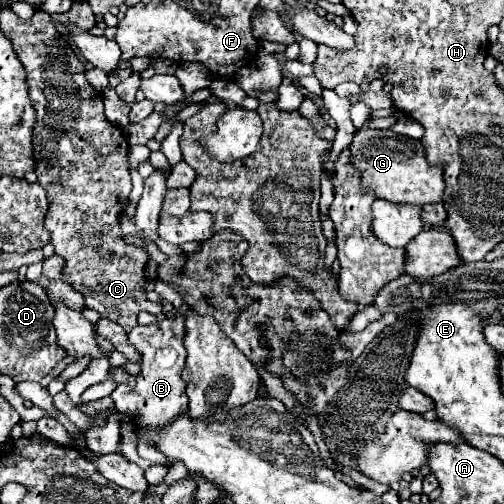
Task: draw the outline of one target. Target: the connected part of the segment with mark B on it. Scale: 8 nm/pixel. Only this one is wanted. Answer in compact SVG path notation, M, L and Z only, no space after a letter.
M184 315L180 317L166 317L162 321L150 323L150 325L138 325L128 333L130 343L142 353L142 373L136 377L136 385L130 391L126 385L118 385L112 391L112 399L118 411L130 413L136 417L136 423L140 425L140 445L138 455L142 459L148 459L152 463L164 463L166 457L154 447L156 433L174 421L188 405L186 399L186 381L182 379L182 369L186 361L186 349L184 349Z

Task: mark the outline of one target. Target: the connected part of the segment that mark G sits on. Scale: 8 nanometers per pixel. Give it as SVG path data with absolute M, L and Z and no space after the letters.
M358 129L350 143L350 159L366 189L376 193L376 199L408 205L438 203L444 193L444 177L440 167L430 167L424 157L424 147L418 139L396 135L390 129Z

